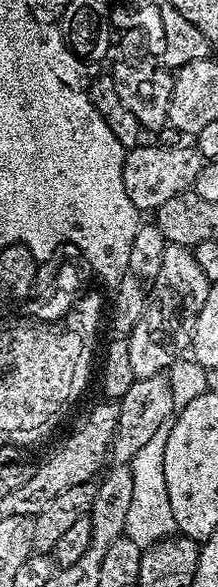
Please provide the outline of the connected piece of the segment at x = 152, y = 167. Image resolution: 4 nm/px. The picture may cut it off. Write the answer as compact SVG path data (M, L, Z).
M141 143L127 150L122 167L122 183L126 183L126 195L130 195L130 203L141 211L154 211L166 203L166 199L174 199L174 195L187 193L198 179L198 171L202 158L195 147L161 146L157 143Z

